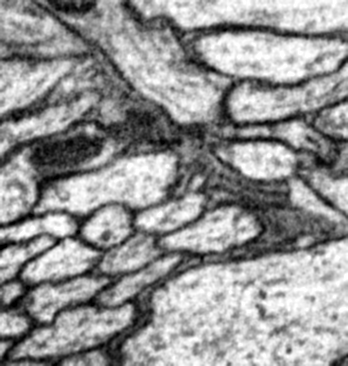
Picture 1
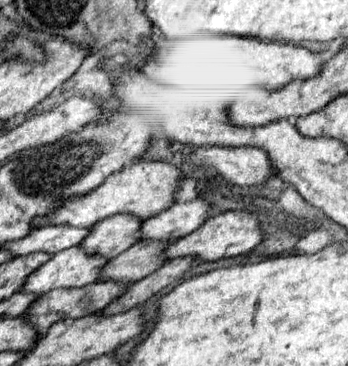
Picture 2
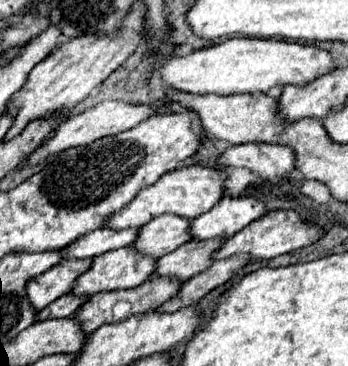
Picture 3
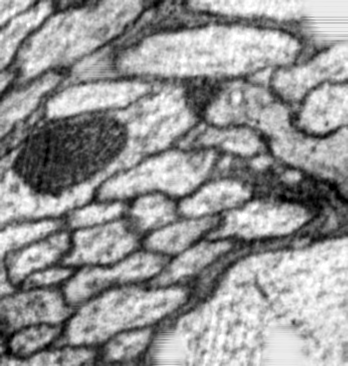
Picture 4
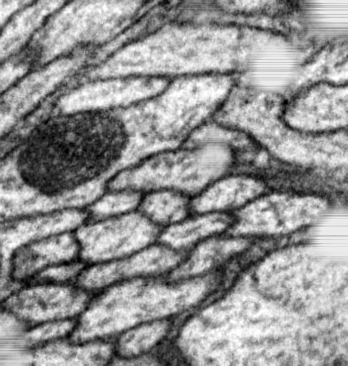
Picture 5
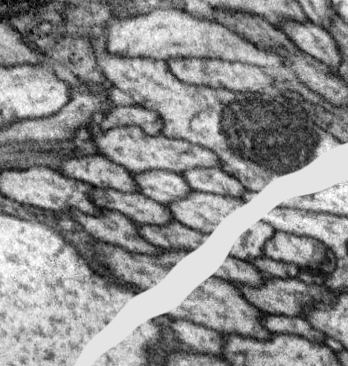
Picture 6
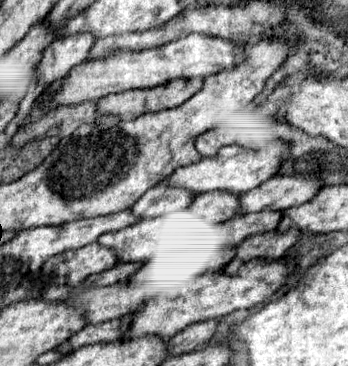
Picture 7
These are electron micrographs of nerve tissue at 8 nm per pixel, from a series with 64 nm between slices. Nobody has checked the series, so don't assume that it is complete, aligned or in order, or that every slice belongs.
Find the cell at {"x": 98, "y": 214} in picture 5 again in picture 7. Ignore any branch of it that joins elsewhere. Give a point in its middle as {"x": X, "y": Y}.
{"x": 161, "y": 201}

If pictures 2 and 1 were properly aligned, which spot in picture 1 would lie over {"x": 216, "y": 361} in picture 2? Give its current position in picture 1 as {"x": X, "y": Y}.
{"x": 223, "y": 351}

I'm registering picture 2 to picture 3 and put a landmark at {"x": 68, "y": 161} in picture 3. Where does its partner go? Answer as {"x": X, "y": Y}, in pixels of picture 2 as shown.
{"x": 34, "y": 154}

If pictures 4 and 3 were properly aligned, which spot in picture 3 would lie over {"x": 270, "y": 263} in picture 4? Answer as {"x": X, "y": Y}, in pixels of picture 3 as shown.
{"x": 296, "y": 275}

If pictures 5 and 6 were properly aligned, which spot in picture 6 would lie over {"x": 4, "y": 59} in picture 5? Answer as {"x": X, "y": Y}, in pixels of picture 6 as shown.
{"x": 341, "y": 46}

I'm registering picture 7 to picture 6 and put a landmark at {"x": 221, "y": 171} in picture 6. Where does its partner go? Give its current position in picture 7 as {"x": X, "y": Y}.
{"x": 140, "y": 197}

